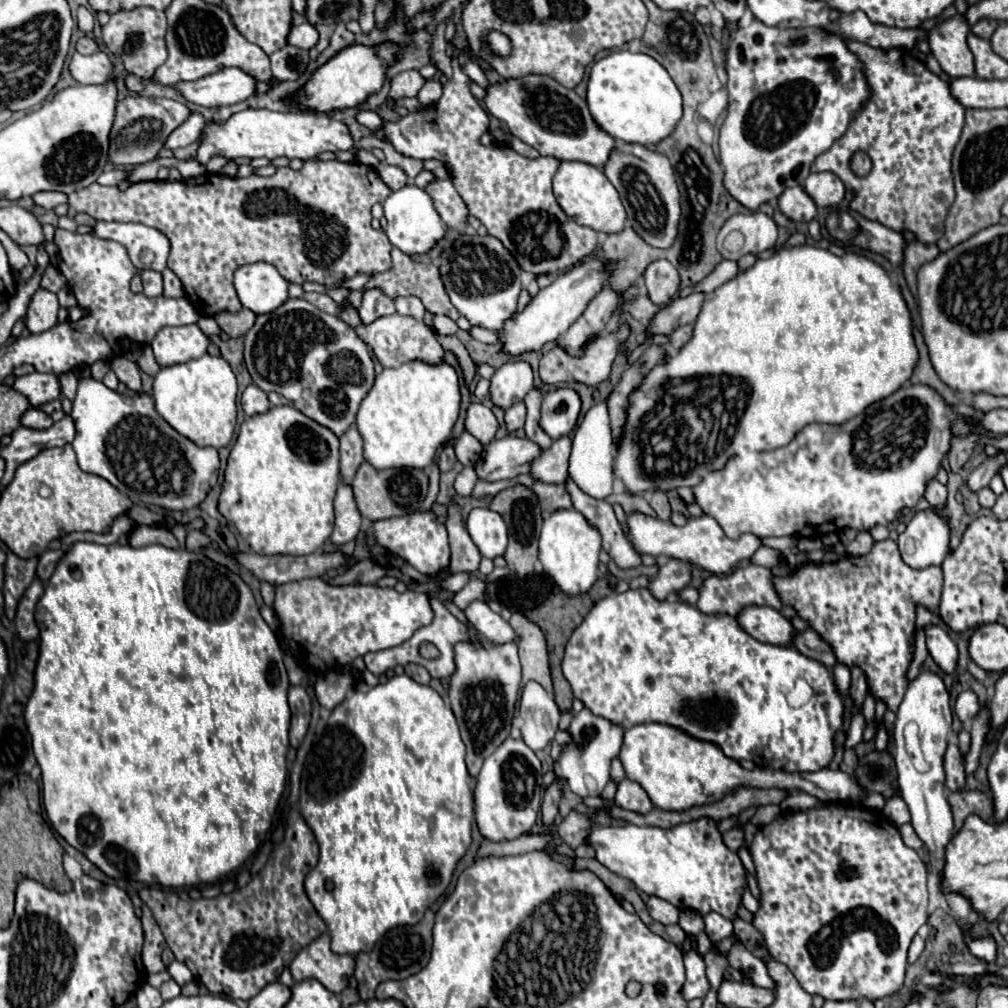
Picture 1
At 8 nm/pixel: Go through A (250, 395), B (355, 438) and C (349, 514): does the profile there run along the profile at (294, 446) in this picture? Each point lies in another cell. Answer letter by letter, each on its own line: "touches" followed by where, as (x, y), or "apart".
A: touches (259, 413)
B: touches (339, 458)
C: touches (333, 509)

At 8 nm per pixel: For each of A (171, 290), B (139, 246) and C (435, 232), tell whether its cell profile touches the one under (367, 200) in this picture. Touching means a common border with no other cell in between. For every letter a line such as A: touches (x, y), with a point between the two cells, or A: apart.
A: touches (179, 278)
B: touches (144, 225)
C: touches (387, 237)

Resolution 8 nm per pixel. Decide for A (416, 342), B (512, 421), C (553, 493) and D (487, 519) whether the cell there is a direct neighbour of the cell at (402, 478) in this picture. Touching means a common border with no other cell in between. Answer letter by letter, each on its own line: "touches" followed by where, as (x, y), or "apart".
A: apart
B: apart
C: apart
D: apart

